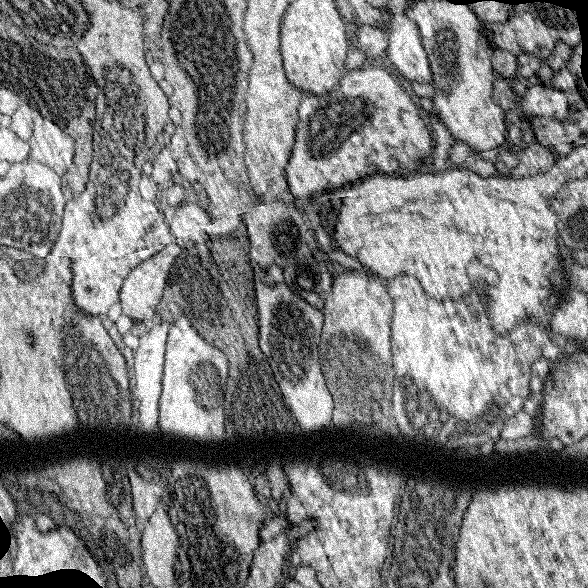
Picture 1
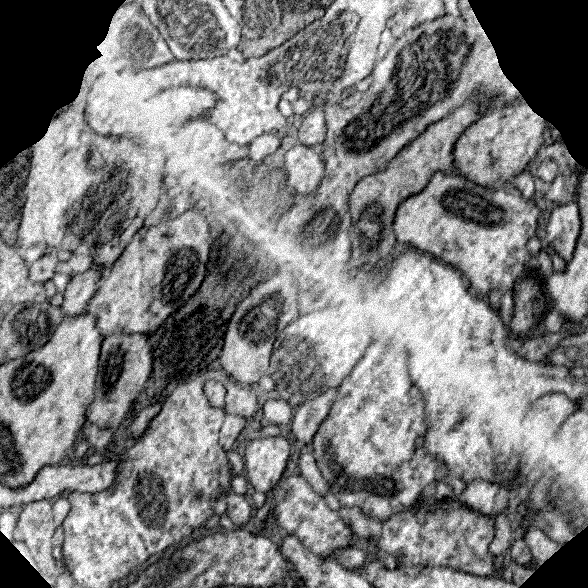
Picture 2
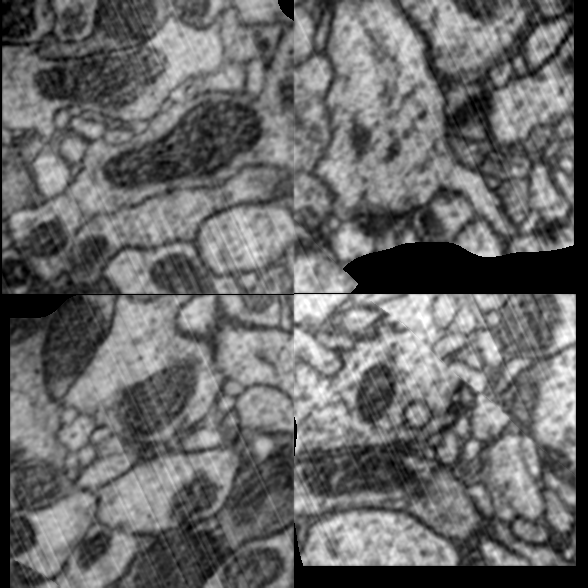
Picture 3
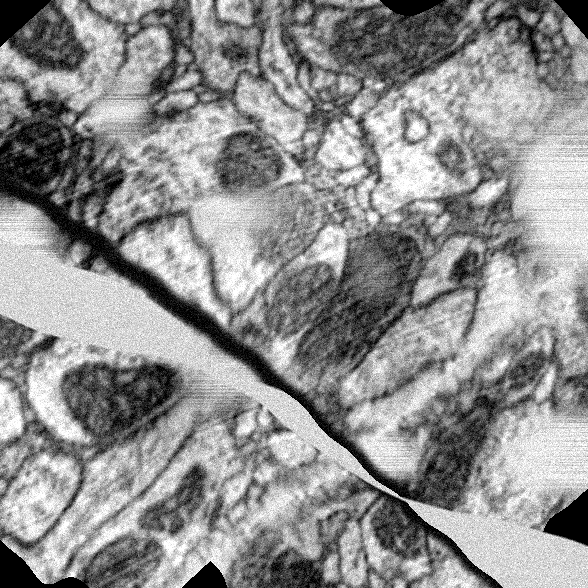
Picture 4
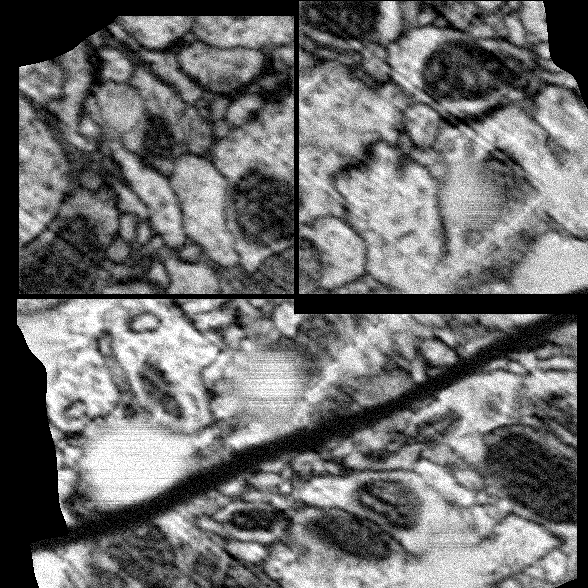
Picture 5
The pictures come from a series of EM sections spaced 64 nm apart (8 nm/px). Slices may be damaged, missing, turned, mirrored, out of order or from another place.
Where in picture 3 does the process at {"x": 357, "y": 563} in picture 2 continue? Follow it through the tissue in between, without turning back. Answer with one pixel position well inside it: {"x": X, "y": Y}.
{"x": 531, "y": 532}

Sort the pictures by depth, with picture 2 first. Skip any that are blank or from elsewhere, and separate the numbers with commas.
2, 3, 1, 4, 5

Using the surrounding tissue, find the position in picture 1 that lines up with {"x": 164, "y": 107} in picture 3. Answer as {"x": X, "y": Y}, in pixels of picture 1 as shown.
{"x": 166, "y": 84}

